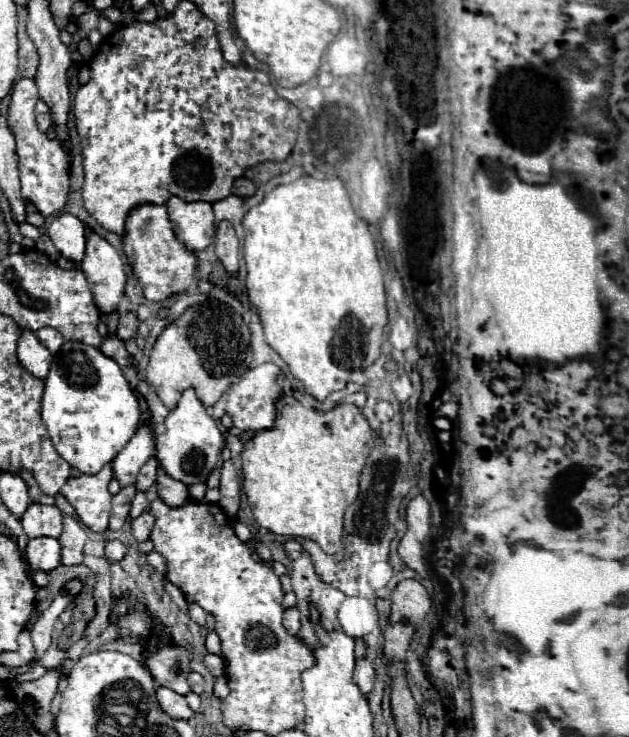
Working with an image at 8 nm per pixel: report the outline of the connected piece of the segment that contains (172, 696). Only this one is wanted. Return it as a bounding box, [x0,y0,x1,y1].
[157,687,195,719]

